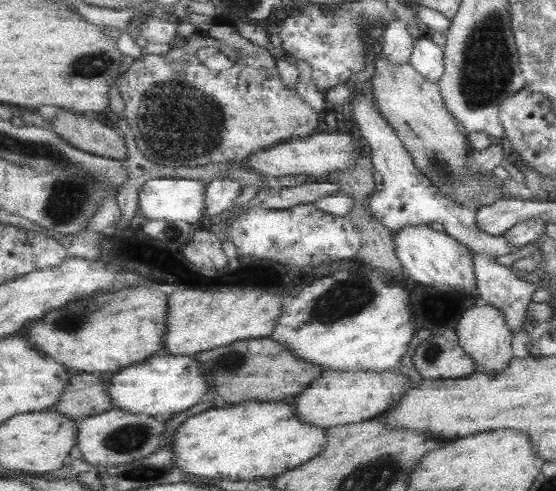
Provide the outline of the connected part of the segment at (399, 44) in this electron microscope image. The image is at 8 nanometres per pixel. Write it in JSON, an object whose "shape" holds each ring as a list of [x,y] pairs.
{"shape":[[[394,20],[380,37],[383,55],[394,65],[410,62],[417,40],[408,22]]]}

